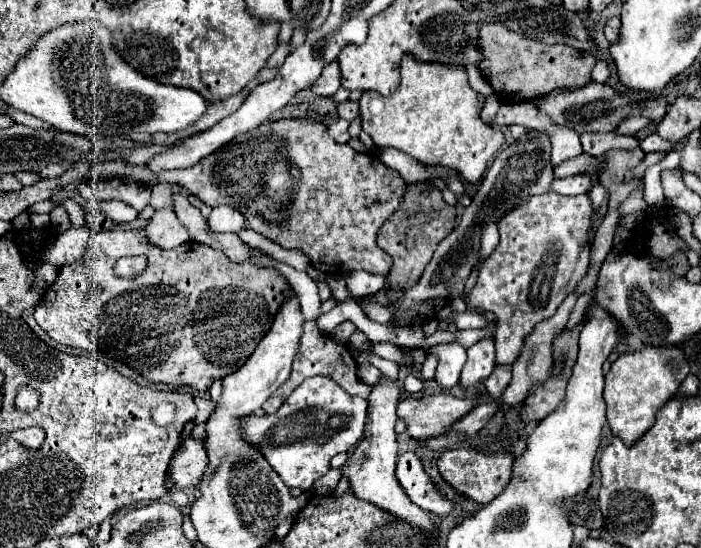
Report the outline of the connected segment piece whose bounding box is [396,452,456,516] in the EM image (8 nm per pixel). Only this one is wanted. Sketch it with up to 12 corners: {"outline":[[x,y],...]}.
{"outline":[[414,452],[398,458],[396,478],[410,500],[434,516],[446,498]]}

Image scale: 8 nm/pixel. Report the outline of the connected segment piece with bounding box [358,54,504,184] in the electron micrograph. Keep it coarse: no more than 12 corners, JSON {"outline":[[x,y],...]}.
{"outline":[[402,56],[358,100],[378,148],[478,182],[504,144],[462,66]]}

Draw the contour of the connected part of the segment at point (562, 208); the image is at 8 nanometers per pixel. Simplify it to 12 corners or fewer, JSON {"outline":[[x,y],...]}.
{"outline":[[586,194],[500,222],[468,308],[498,318],[496,364],[590,268]]}

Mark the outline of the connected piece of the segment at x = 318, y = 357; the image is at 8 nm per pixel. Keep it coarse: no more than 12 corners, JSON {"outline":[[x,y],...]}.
{"outline":[[304,324],[290,378],[270,396],[272,414],[310,376],[328,376],[350,396],[370,394],[350,348]]}

